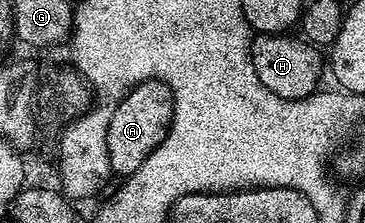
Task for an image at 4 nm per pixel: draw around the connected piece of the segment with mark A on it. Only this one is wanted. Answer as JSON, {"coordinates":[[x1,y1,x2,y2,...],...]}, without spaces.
{"coordinates":[[149,78,147,82,137,82,125,93,124,97,115,103,112,114,107,115,108,131,106,132,106,144,108,145,108,164,113,175,122,174,129,176,142,167,143,161,155,149,158,149,167,138,174,116,174,96,165,82,159,82,157,78]]}

